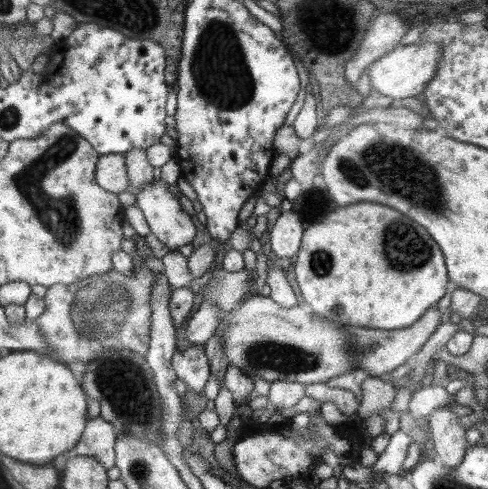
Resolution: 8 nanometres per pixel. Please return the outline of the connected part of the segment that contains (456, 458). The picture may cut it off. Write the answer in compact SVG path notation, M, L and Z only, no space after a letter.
M441 407L428 416L429 434L433 444L433 457L446 468L458 468L466 456L466 430L459 424L459 417L450 409Z

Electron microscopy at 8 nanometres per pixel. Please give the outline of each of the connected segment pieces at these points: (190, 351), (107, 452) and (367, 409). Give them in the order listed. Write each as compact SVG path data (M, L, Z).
M178 345L171 357L171 368L177 379L181 379L196 394L204 391L211 375L204 345Z
M98 416L86 422L86 429L82 434L82 439L72 448L73 453L82 456L92 456L96 458L106 468L110 470L115 466L115 441L117 440L114 428L110 422Z
M365 377L362 385L363 398L356 412L362 420L367 419L378 411L389 408L394 399L395 388L393 382L384 382L377 377Z

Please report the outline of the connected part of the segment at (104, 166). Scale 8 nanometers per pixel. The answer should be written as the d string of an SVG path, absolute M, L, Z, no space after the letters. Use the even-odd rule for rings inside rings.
M123 153L101 154L96 164L95 179L104 190L117 195L129 190L130 182Z

